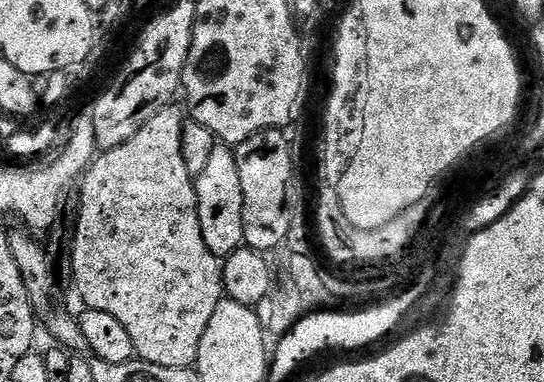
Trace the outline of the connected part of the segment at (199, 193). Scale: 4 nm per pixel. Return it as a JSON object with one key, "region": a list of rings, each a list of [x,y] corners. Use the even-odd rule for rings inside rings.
{"region":[[[216,145],[207,162],[206,169],[194,179],[196,200],[198,201],[198,221],[202,225],[202,241],[206,241],[206,249],[214,253],[221,261],[233,255],[239,247],[245,246],[244,218],[242,217],[242,177],[238,177],[238,161],[235,150],[228,145]]]}

